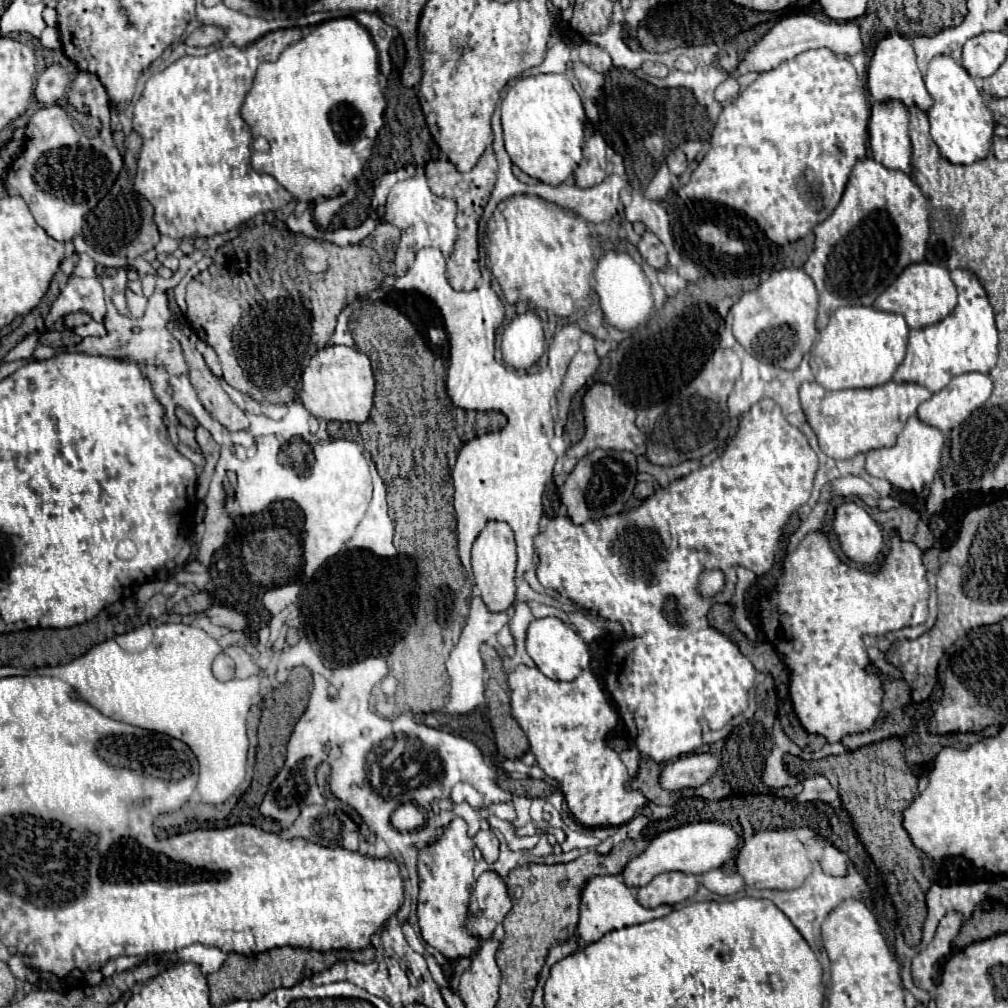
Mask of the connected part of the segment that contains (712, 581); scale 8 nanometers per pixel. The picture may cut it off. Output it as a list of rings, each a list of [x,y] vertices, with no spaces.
[[[708,570],[700,576],[700,594],[702,596],[714,596],[722,588],[718,570]]]

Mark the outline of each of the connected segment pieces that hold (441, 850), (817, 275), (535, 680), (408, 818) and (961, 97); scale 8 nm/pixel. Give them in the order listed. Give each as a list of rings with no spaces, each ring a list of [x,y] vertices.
[[[454,818],[444,834],[424,848],[418,856],[418,876],[420,876],[420,894],[418,894],[418,918],[420,918],[420,930],[422,938],[434,946],[442,956],[448,960],[464,958],[474,952],[478,946],[474,936],[466,930],[466,914],[468,914],[468,902],[474,888],[475,858],[472,856],[474,842],[466,834],[468,826],[462,818]]]
[[[862,158],[856,162],[844,196],[838,208],[822,224],[814,228],[816,248],[804,264],[804,272],[814,280],[820,294],[816,326],[822,330],[828,324],[830,314],[840,306],[872,306],[872,302],[902,274],[912,262],[922,262],[928,242],[928,208],[926,198],[914,180],[902,170],[890,170],[874,158]]]
[[[520,664],[508,676],[512,716],[526,732],[538,766],[560,782],[574,818],[584,826],[620,826],[646,804],[640,792],[626,790],[628,770],[618,754],[606,746],[606,734],[616,726],[618,714],[590,670],[570,682],[544,676],[538,668]]]
[[[408,802],[408,804],[402,804],[394,814],[394,826],[400,828],[400,830],[416,830],[416,828],[422,828],[426,824],[426,814],[424,810],[414,804],[414,802]]]
[[[940,54],[928,64],[924,82],[934,100],[932,108],[928,110],[928,120],[930,134],[940,154],[952,164],[972,164],[976,160],[986,158],[994,134],[994,118],[974,78],[954,58]]]

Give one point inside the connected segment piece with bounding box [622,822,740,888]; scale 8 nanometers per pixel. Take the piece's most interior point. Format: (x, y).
(697, 848)

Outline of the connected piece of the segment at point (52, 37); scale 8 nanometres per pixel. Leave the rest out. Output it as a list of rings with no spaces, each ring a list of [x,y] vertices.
[[[46,26],[42,36],[40,36],[40,42],[42,46],[46,48],[60,48],[60,36],[58,36],[58,30],[52,28],[52,26]]]

